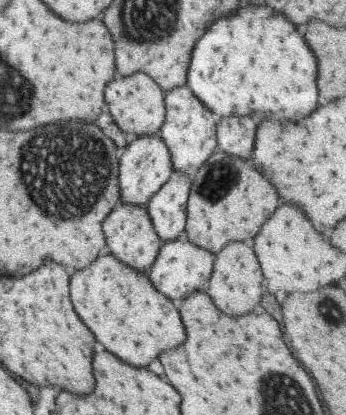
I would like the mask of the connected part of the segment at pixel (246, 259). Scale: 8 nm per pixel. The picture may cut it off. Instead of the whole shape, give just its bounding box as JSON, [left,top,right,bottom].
[208,242,264,316]

